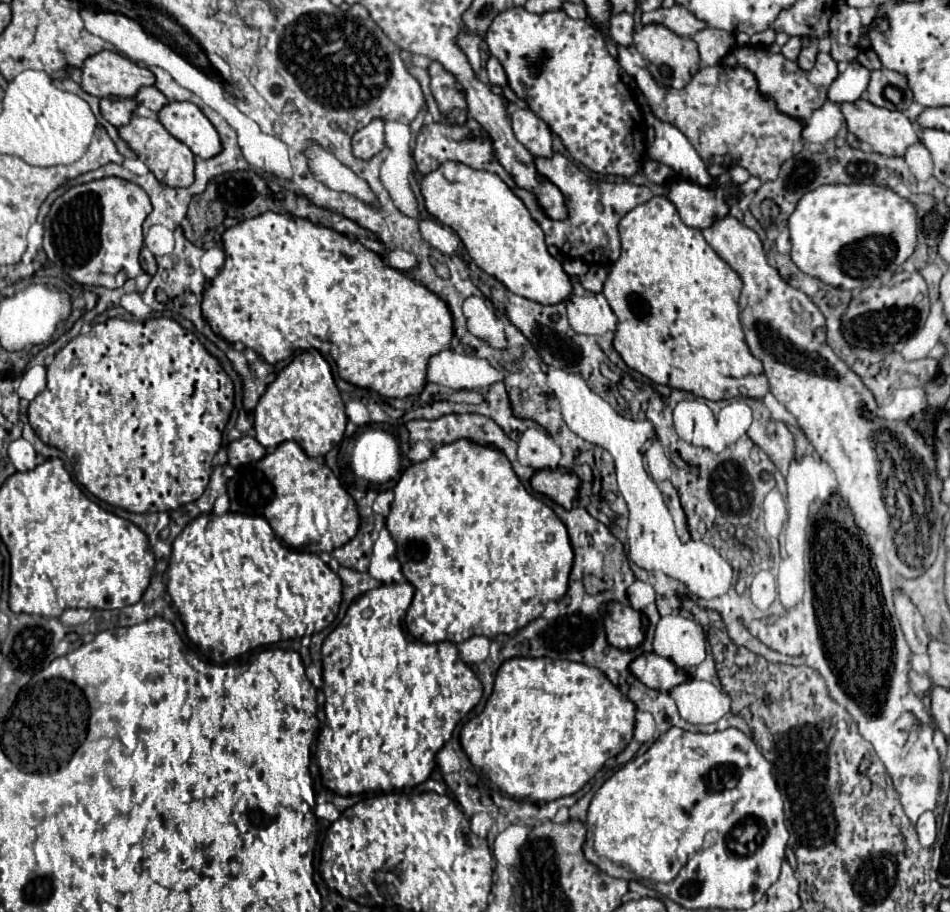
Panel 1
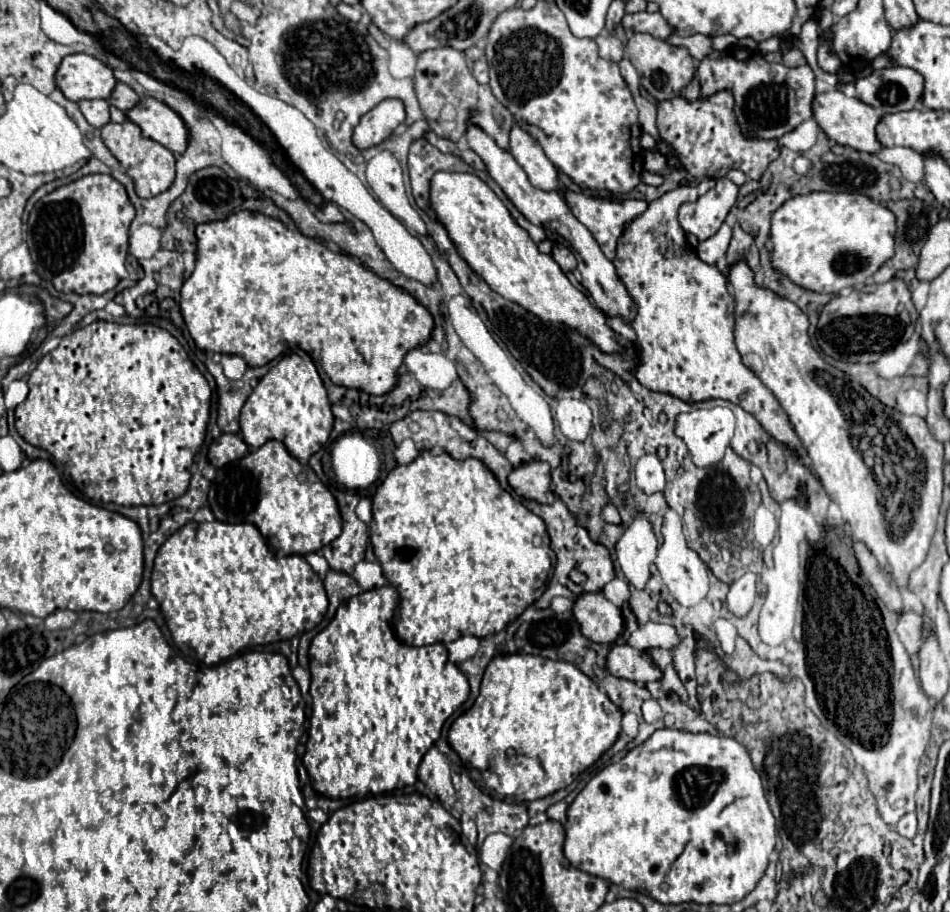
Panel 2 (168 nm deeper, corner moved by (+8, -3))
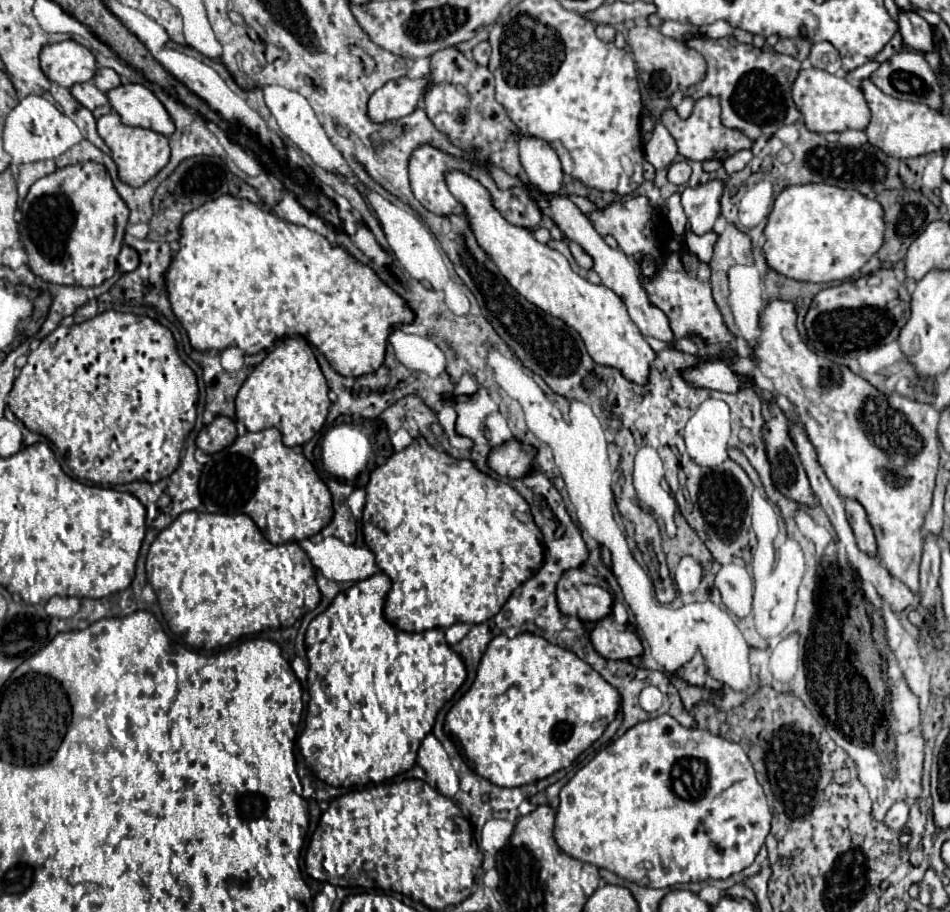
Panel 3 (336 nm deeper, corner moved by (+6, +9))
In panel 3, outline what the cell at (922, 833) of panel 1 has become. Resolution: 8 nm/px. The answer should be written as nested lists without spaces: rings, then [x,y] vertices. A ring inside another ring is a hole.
[[[895,802],[889,810],[887,810],[887,814],[885,814],[885,818],[883,818],[883,822],[885,822],[885,826],[889,828],[889,830],[899,830],[901,826],[905,826],[905,822],[909,820],[909,806],[907,806],[907,802]]]

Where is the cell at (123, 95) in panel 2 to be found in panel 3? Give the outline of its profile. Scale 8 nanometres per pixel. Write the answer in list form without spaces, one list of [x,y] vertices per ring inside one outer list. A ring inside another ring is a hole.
[[[97,68],[93,80],[95,80],[95,86],[99,90],[103,90],[103,92],[109,92],[113,86],[119,86],[121,84],[121,78],[111,68]]]

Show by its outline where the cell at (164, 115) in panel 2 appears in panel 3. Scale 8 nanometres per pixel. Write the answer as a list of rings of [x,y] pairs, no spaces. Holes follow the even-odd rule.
[[[127,82],[109,90],[107,98],[113,112],[121,116],[123,124],[149,128],[163,136],[173,134],[175,130],[173,120],[169,118],[165,106],[157,100],[157,96],[149,88]]]

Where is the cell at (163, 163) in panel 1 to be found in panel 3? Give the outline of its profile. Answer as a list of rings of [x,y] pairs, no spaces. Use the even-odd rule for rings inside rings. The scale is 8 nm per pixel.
[[[115,112],[105,114],[97,120],[97,132],[111,150],[111,158],[117,164],[119,180],[129,186],[143,186],[153,174],[157,174],[157,170],[161,170],[161,166],[165,166],[165,162],[169,162],[169,142],[163,134],[125,126]]]

